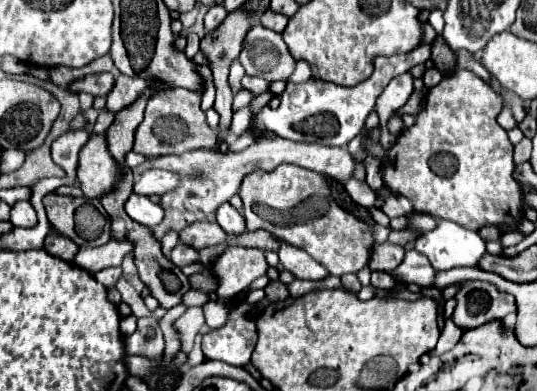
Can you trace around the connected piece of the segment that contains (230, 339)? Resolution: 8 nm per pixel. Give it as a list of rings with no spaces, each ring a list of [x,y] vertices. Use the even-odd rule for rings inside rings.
[[[239,315],[229,317],[219,329],[209,329],[203,335],[203,353],[207,359],[217,359],[229,365],[245,367],[257,343],[255,321]]]

